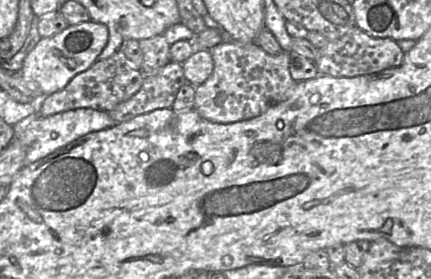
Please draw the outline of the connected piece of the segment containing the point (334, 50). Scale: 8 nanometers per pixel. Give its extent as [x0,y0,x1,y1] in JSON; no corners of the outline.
[314,26,403,77]

